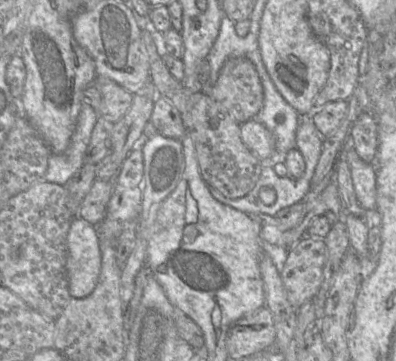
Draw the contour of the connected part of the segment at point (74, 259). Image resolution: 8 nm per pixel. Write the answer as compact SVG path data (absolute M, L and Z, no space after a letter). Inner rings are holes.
M75 217L67 234L66 270L70 296L89 296L98 283L101 268L102 255L97 228Z

